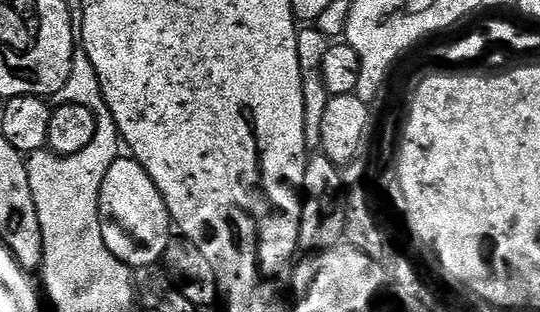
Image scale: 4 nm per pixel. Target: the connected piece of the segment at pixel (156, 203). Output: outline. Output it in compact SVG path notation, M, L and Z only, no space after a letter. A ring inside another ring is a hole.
M131 156L117 159L100 184L100 234L106 247L133 270L155 265L163 258L174 226L168 208L150 175Z

